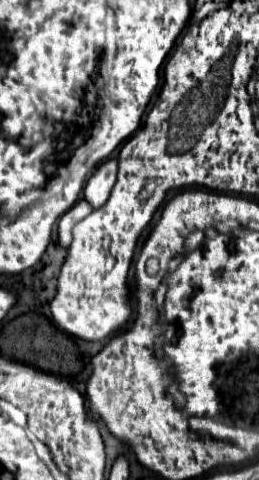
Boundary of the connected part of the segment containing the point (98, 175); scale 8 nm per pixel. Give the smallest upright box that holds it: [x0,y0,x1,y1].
[83,158,119,208]

